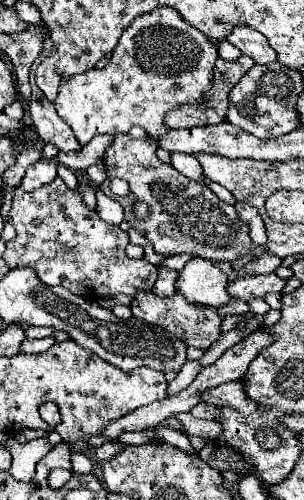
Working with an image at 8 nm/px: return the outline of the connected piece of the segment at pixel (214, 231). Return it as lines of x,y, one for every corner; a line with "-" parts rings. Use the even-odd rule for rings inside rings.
127,133
115,135
113,143
105,151
103,165
107,171
107,179
101,183
101,191
121,203
125,211
125,221
139,233
143,233
153,243
155,253
163,257
189,253
193,257
233,263
235,259
247,255
253,249
253,241
249,237
249,225
239,219
235,207
221,201
207,185
191,181
183,177
177,169
173,169
173,165
163,163
155,155
155,151
155,137
147,135
143,139
133,139
-
115,177
129,183
129,195
115,197
111,193
109,181
-
137,199
151,205
151,215
147,219
133,219
133,201

